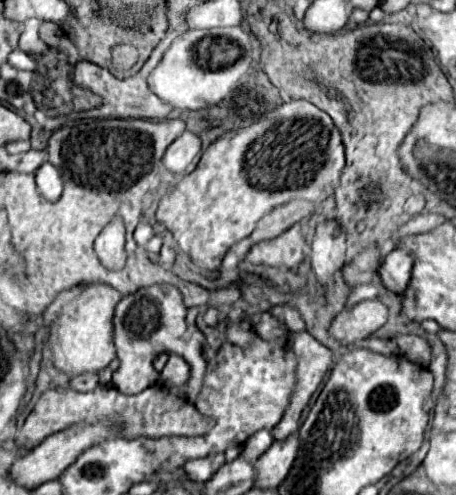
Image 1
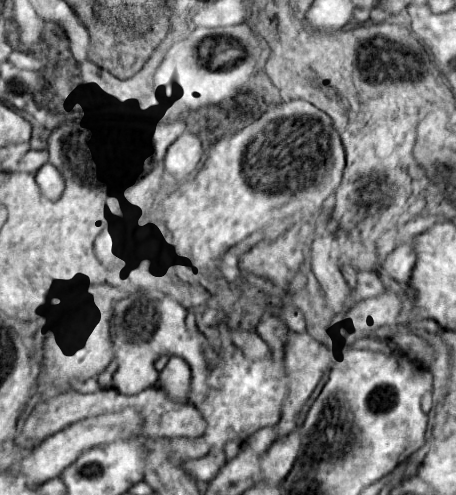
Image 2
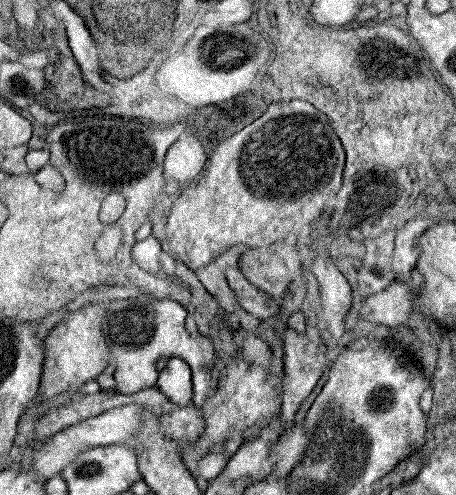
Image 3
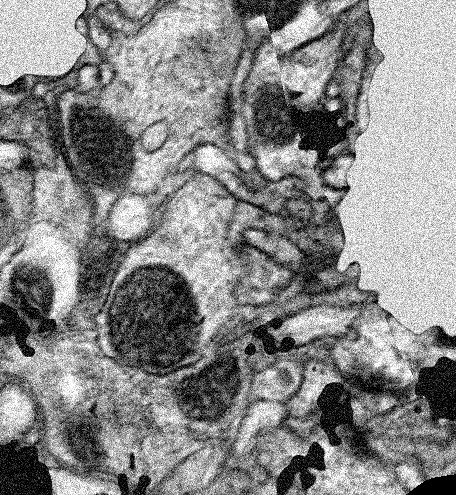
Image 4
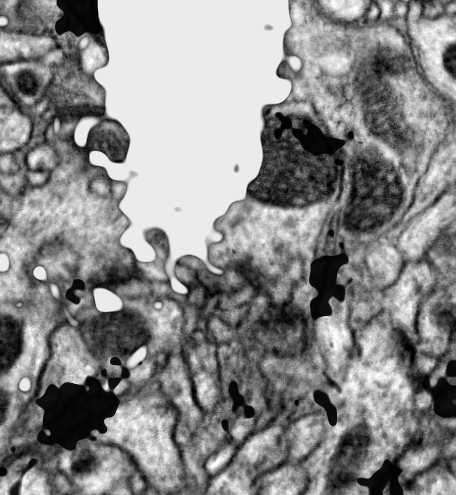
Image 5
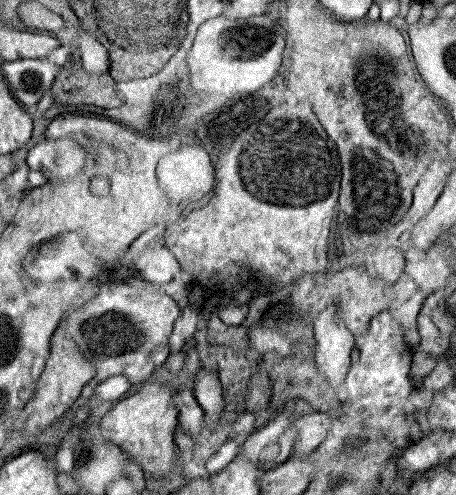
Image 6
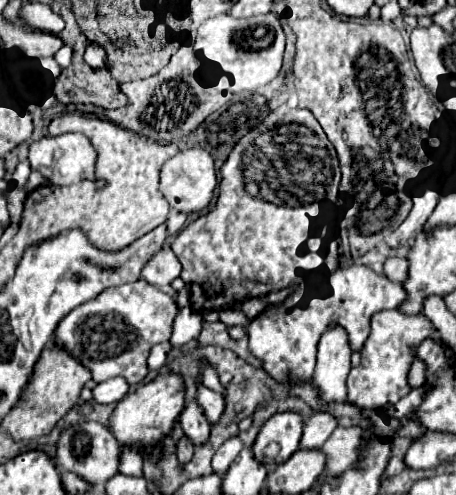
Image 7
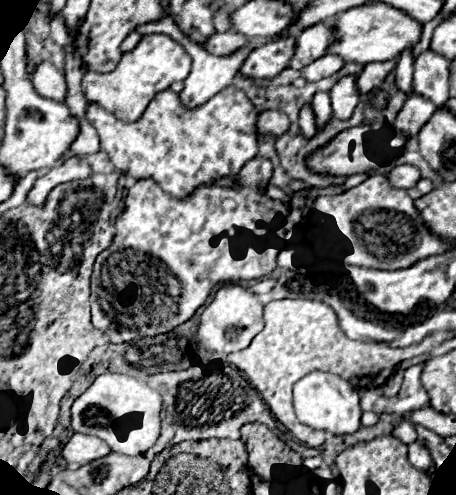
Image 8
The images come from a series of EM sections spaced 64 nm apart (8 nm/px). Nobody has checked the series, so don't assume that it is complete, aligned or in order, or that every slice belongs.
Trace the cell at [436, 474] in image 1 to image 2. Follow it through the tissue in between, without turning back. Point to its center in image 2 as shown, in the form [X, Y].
[447, 468]

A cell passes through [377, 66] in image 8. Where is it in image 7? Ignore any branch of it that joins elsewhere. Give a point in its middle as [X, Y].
[185, 448]

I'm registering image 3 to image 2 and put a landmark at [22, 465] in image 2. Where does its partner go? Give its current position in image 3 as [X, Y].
[22, 465]

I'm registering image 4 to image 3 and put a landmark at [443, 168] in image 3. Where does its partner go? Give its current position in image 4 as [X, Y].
[201, 466]

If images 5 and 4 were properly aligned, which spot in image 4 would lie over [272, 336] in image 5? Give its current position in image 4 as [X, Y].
[319, 258]

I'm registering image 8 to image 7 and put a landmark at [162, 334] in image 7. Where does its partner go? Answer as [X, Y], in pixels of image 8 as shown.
[328, 204]

